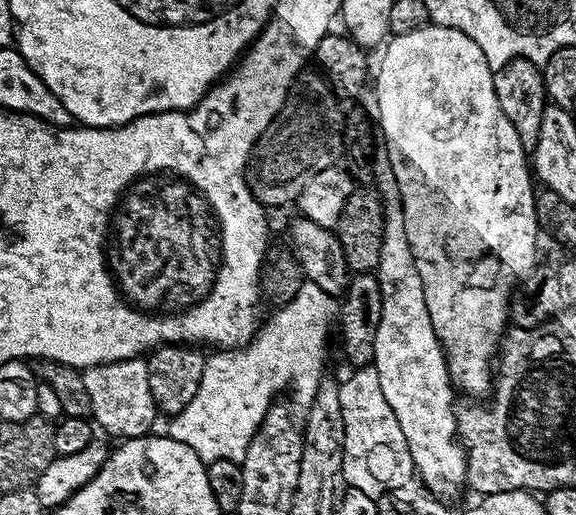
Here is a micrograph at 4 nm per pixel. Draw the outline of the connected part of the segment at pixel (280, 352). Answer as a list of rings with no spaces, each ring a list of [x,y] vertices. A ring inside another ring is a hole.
[[[304,280],[297,295],[293,295],[293,299],[289,299],[284,305],[278,306],[274,310],[276,313],[268,321],[266,318],[262,329],[250,343],[230,351],[212,352],[212,357],[206,358],[197,395],[193,395],[193,401],[189,403],[189,407],[185,407],[185,411],[170,418],[171,426],[165,429],[166,436],[185,443],[204,463],[215,461],[218,457],[242,462],[251,437],[259,429],[263,417],[278,398],[275,396],[282,389],[287,389],[291,385],[301,406],[307,407],[311,404],[320,381],[325,377],[323,356],[327,353],[327,328],[330,325],[332,328],[336,309],[337,301],[332,294],[317,287],[317,283]]]

